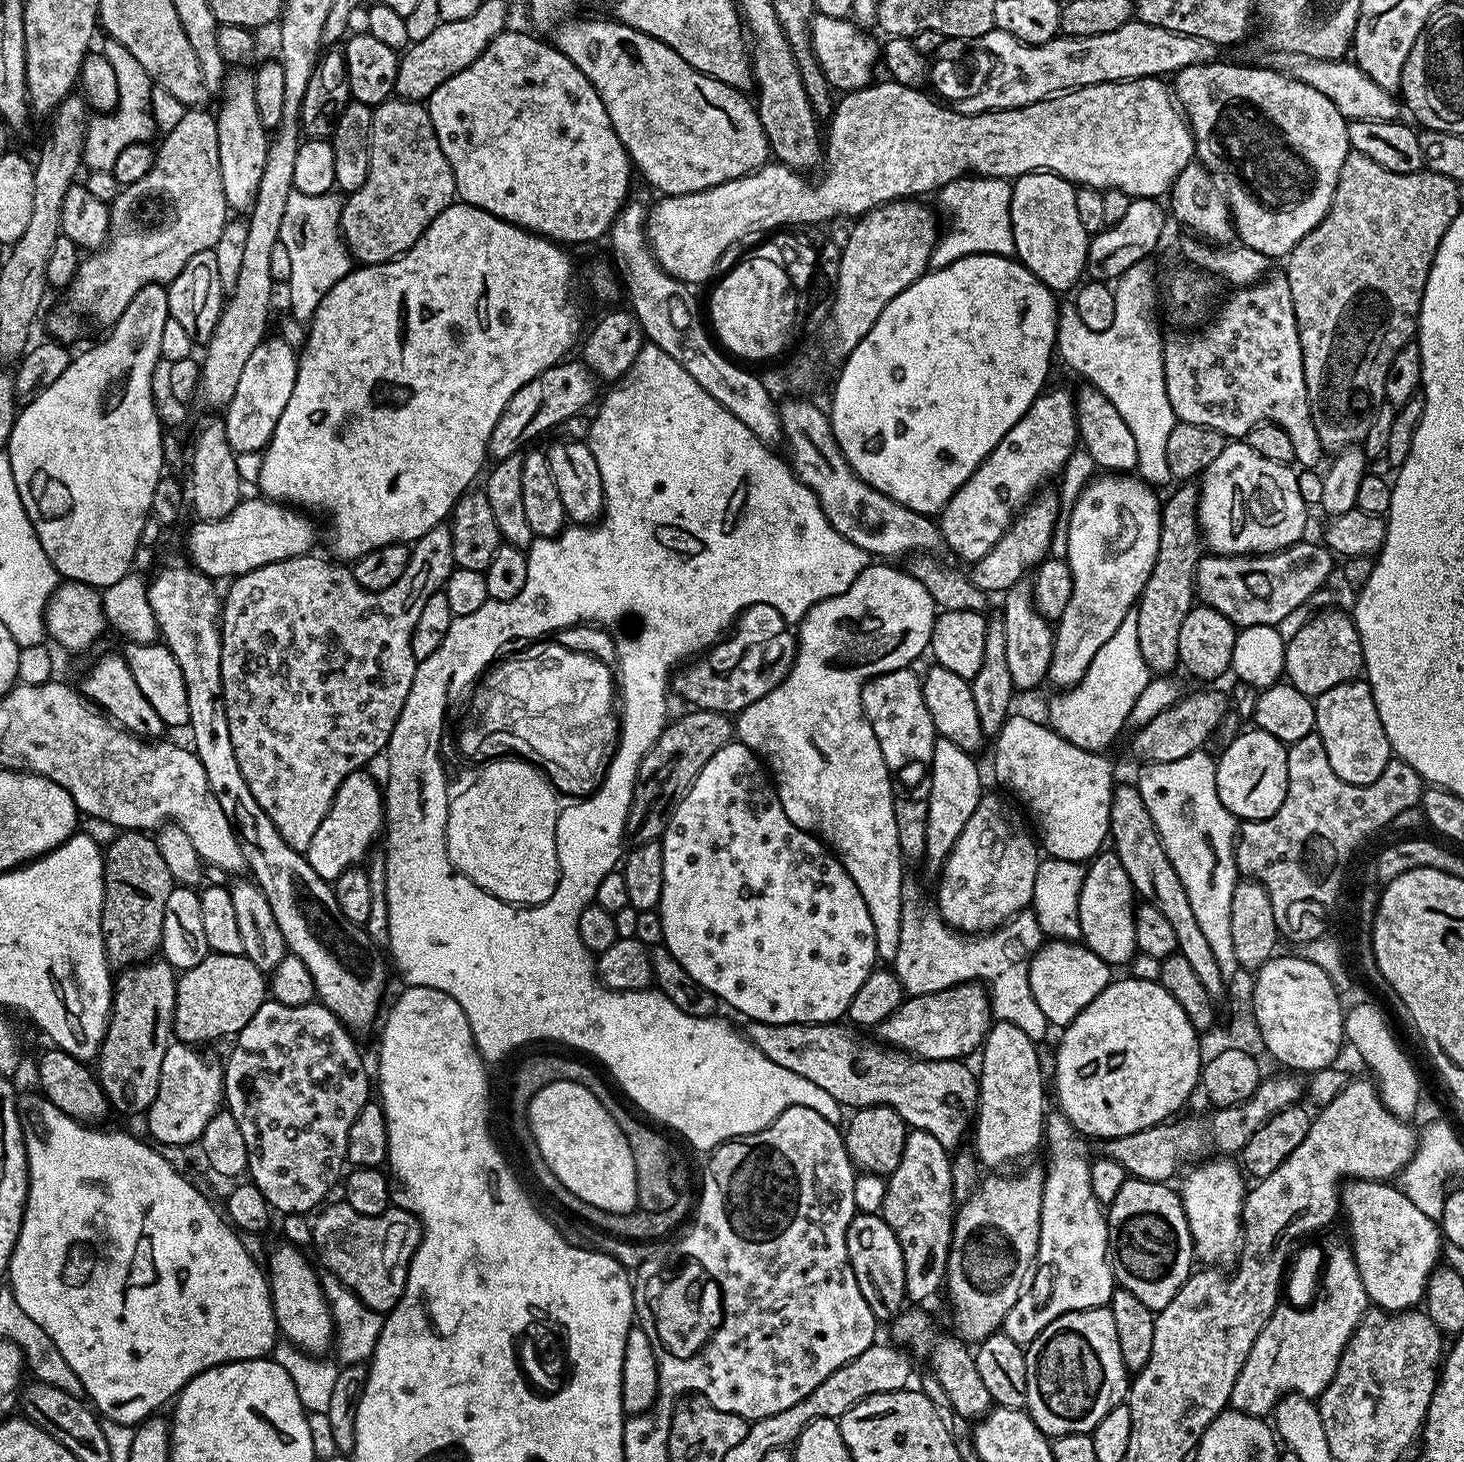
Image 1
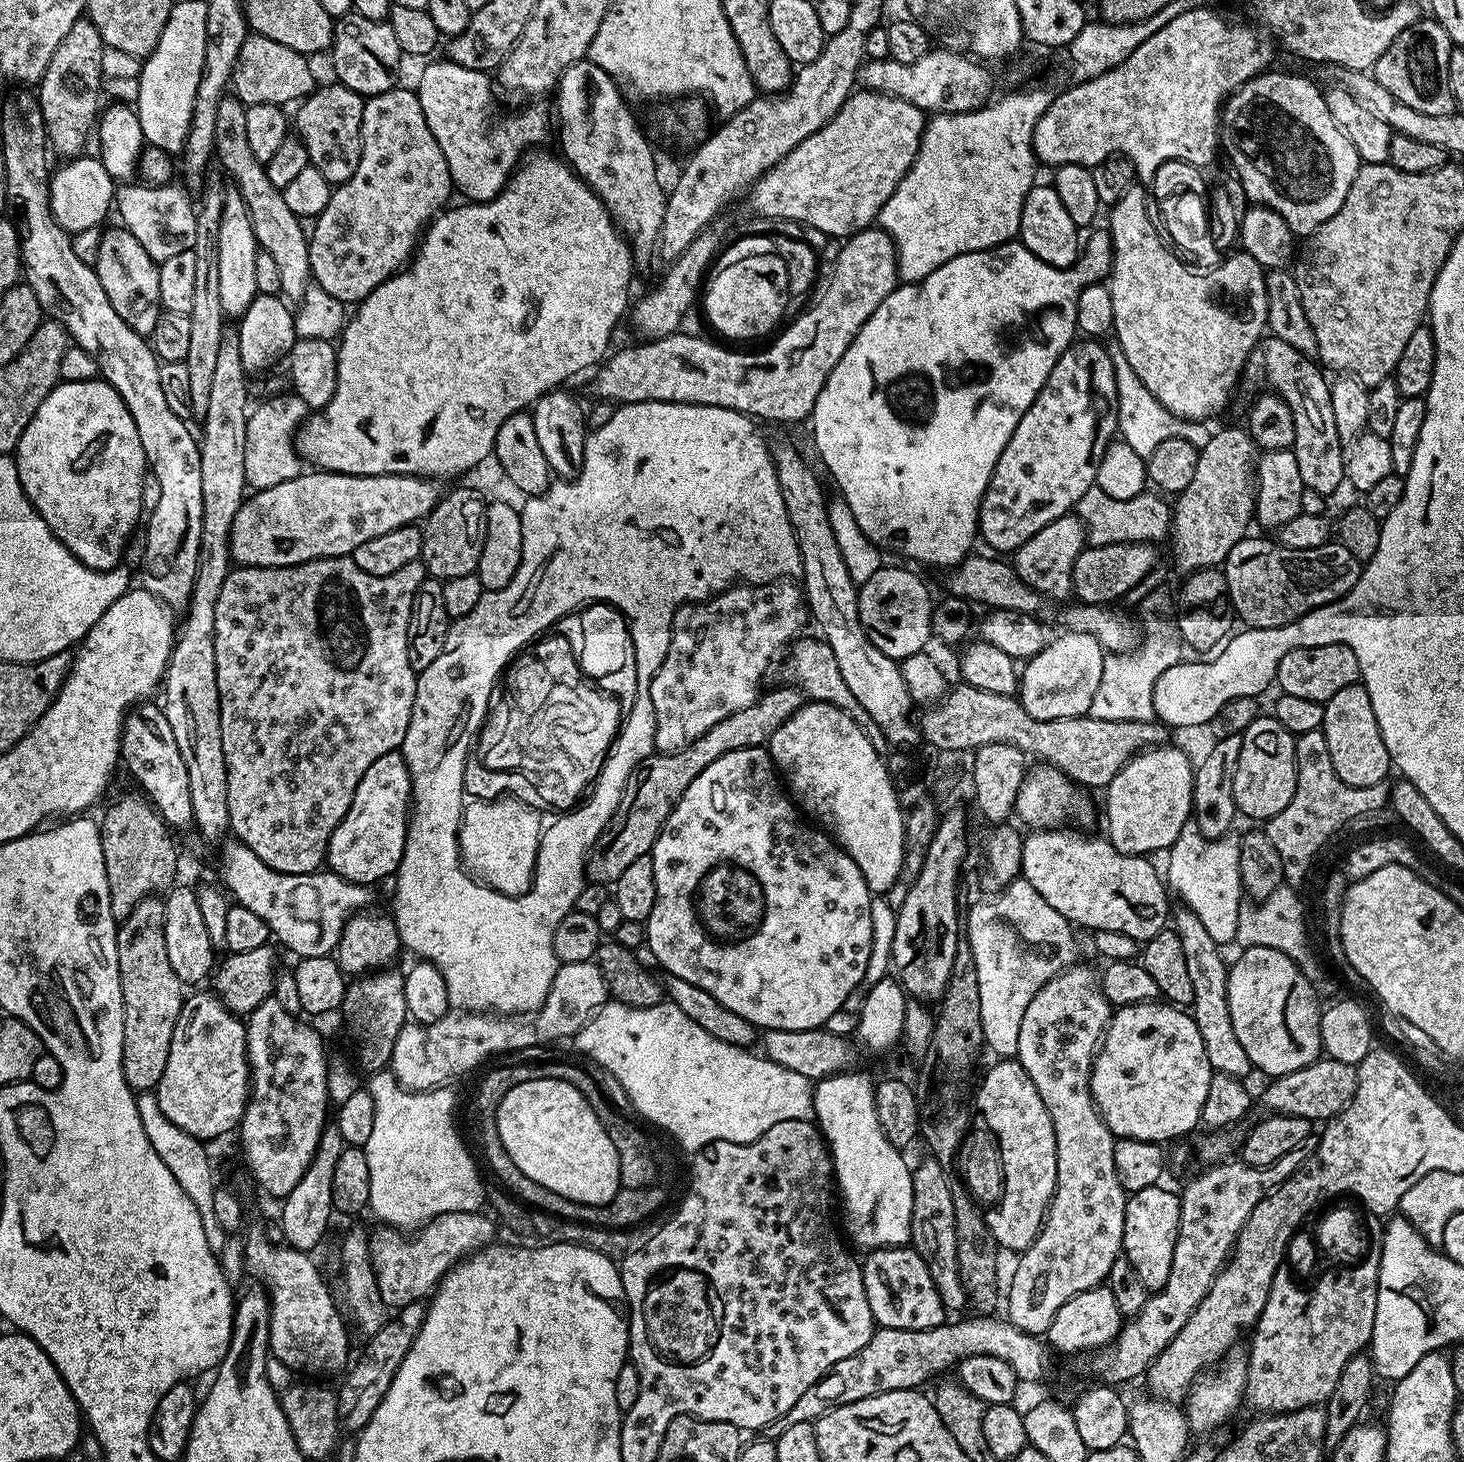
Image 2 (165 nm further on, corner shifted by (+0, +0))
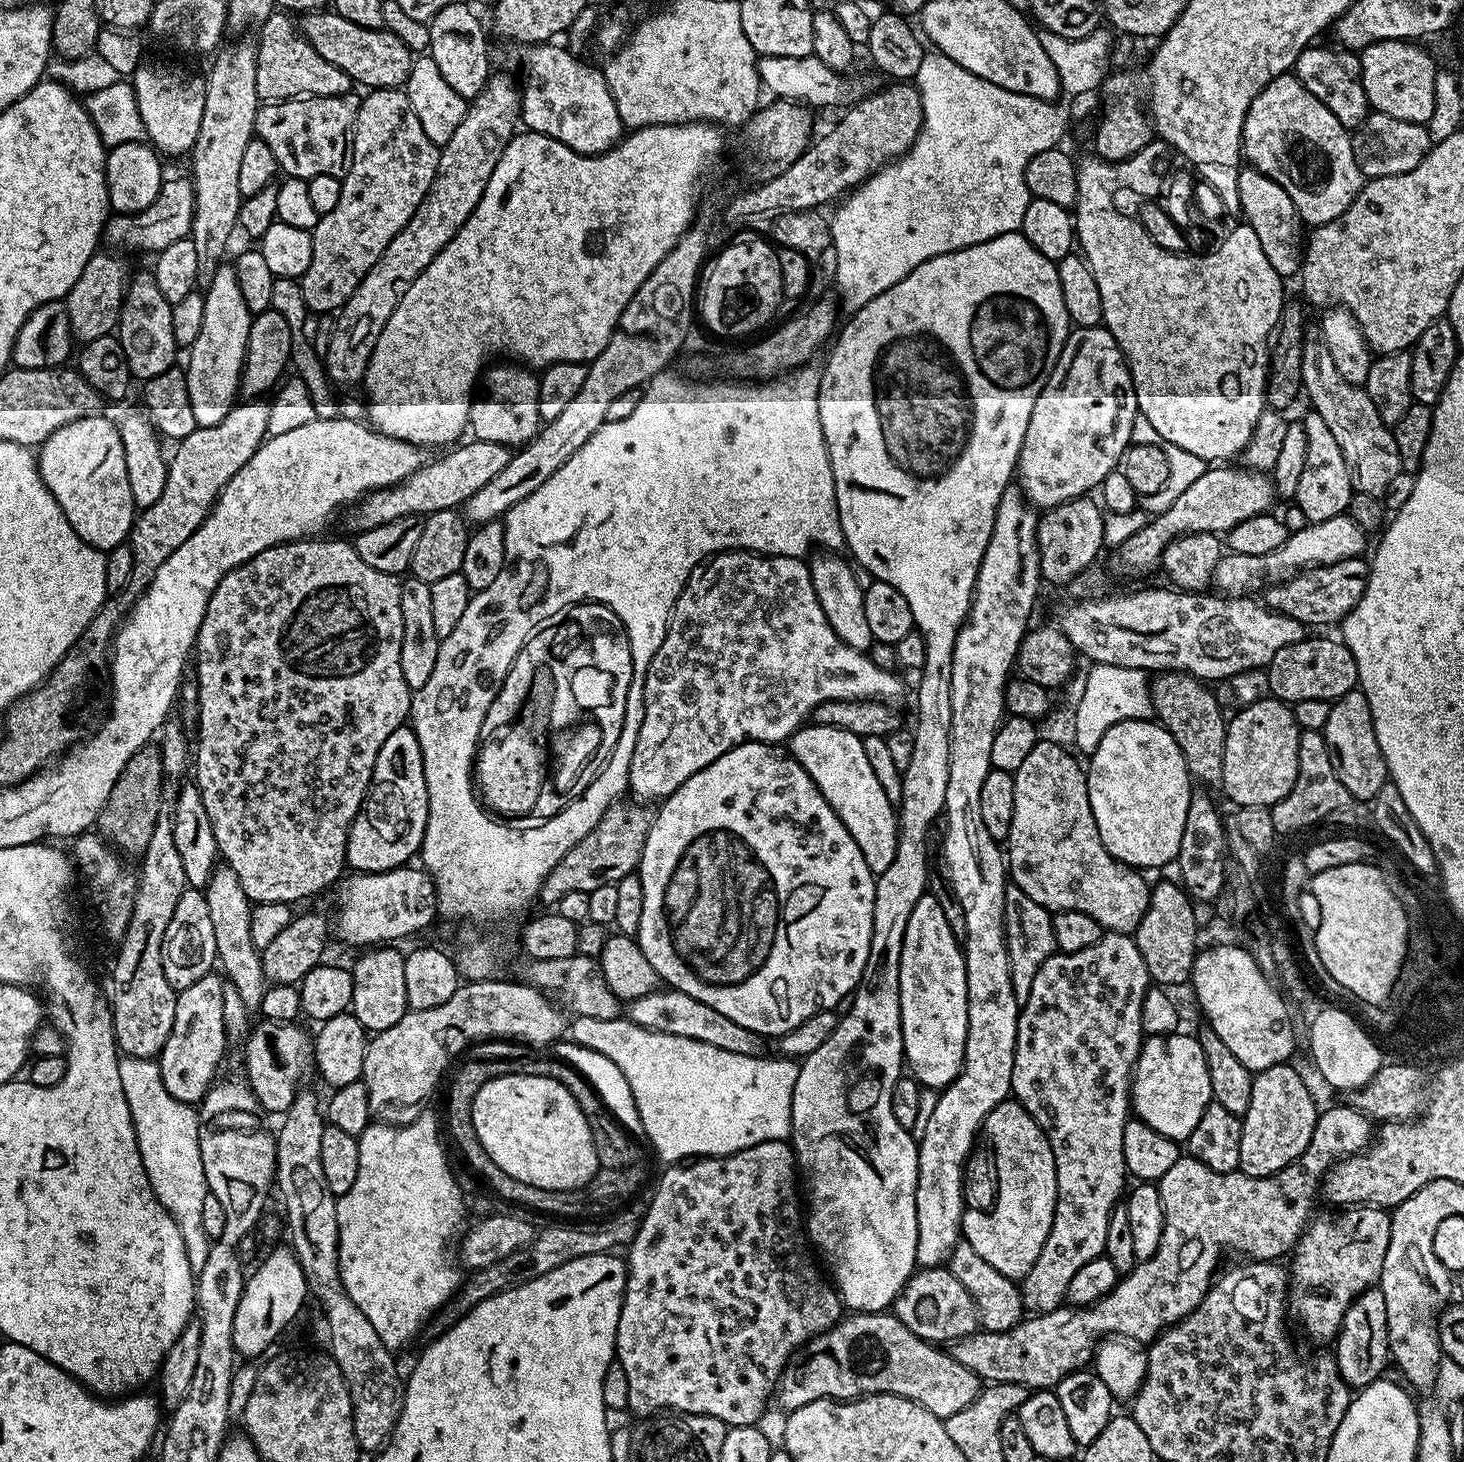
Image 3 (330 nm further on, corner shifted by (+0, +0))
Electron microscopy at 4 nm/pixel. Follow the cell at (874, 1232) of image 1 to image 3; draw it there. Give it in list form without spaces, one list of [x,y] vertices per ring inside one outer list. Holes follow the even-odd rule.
[[[946,1266],[920,1268],[904,1283],[904,1289],[896,1295],[894,1315],[914,1334],[929,1342],[955,1342],[961,1336],[970,1336],[977,1331],[976,1307],[966,1294],[966,1286],[950,1274]]]

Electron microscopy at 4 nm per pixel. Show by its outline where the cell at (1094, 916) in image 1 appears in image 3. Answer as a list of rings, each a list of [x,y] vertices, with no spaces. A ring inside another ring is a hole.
[[[1155,719],[1127,720],[1126,722],[1118,722],[1118,726],[1110,726],[1110,730],[1106,730],[1106,734],[1102,734],[1102,742],[1098,742],[1098,746],[1090,754],[1089,760],[1092,761],[1086,764],[1086,771],[1088,774],[1090,810],[1094,810],[1094,822],[1098,826],[1098,834],[1102,838],[1102,846],[1106,846],[1106,850],[1116,861],[1127,864],[1129,868],[1147,870],[1146,868],[1160,868],[1163,864],[1170,863],[1171,865],[1179,854],[1183,826],[1186,825],[1186,812],[1190,807],[1192,793],[1194,791],[1194,781],[1188,775],[1186,758],[1178,746],[1178,742],[1174,742],[1174,738],[1166,731],[1164,725]]]

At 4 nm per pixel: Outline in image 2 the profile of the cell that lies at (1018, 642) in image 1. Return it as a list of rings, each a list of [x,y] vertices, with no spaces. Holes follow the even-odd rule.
[[[1069,514],[1058,518],[1054,522],[1042,526],[1042,530],[1038,530],[1038,534],[1034,534],[1034,538],[1026,538],[1026,542],[1022,542],[1022,546],[1016,549],[1014,553],[1014,567],[1018,578],[1022,578],[1022,582],[1026,586],[1030,586],[1049,601],[1064,599],[1064,601],[1067,601],[1072,596],[1074,562],[1084,547],[1086,547],[1086,528],[1081,523],[1079,517],[1075,514]]]

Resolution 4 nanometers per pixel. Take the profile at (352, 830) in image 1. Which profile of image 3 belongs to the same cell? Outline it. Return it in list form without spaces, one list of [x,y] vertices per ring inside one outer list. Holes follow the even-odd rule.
[[[405,726],[394,730],[382,750],[378,750],[378,762],[372,767],[372,781],[362,806],[348,831],[346,842],[346,864],[353,873],[376,873],[402,868],[419,853],[420,843],[424,840],[424,831],[428,821],[428,791],[426,774],[422,766],[422,750],[418,746],[415,730]]]

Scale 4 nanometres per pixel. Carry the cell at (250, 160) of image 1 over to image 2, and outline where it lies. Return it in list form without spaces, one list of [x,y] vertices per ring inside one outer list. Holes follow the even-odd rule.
[[[235,186],[224,192],[222,222],[218,226],[218,290],[222,297],[225,317],[240,318],[258,295],[254,282],[254,258],[258,251],[254,226],[242,202],[242,194]]]

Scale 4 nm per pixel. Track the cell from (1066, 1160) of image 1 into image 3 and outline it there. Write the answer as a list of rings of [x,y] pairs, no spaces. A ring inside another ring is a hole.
[[[1105,931],[1100,941],[1094,946],[1086,946],[1086,950],[1077,952],[1060,952],[1053,954],[1038,970],[1034,977],[1034,986],[1030,986],[1030,994],[1022,1001],[1020,1017],[1018,1018],[1018,1038],[1014,1046],[1014,1074],[1012,1075],[1011,1095],[1028,1111],[1038,1122],[1038,1126],[1048,1134],[1050,1150],[1054,1150],[1054,1166],[1056,1167],[1056,1213],[1054,1222],[1050,1226],[1050,1234],[1046,1238],[1046,1246],[1042,1246],[1042,1254],[1038,1254],[1038,1262],[1030,1266],[1030,1274],[1026,1274],[1022,1281],[1022,1295],[1024,1307],[1029,1313],[1052,1312],[1065,1303],[1070,1278],[1086,1266],[1094,1258],[1104,1255],[1106,1246],[1106,1230],[1110,1226],[1110,1214],[1121,1203],[1122,1193],[1125,1191],[1126,1169],[1122,1154],[1122,1130],[1130,1119],[1130,1093],[1132,1091],[1132,1077],[1136,1067],[1136,1060],[1140,1056],[1140,1046],[1145,1039],[1142,1026],[1143,998],[1150,987],[1146,962],[1142,962],[1142,954],[1138,954],[1135,939],[1126,933]]]

